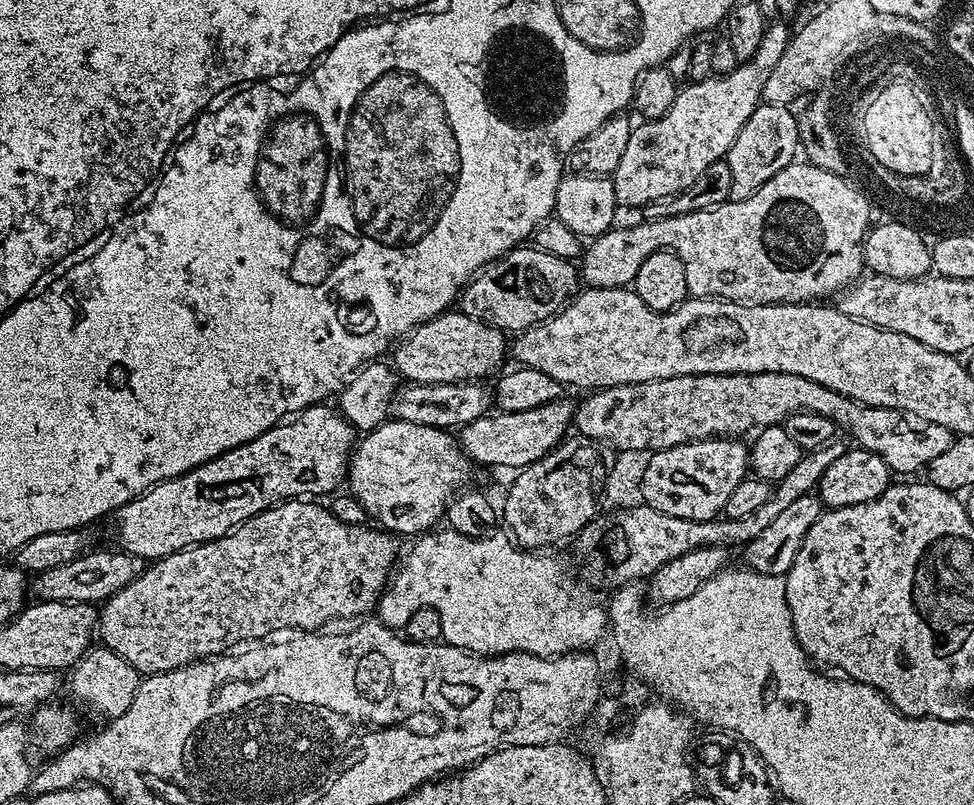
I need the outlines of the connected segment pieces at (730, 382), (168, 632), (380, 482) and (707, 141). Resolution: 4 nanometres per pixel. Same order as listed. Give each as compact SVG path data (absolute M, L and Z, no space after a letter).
M763 372L753 376L679 376L662 378L654 382L602 388L585 396L588 397L581 404L577 403L574 408L574 428L577 428L575 431L581 437L611 444L621 453L651 454L660 452L663 448L673 448L695 440L740 438L745 435L743 432L751 433L770 424L780 424L795 412L813 412L822 414L822 418L830 418L830 422L834 422L837 429L844 431L845 428L856 439L853 441L859 447L878 454L878 458L882 458L882 462L886 462L886 466L896 474L916 472L919 468L920 471L927 469L928 464L938 455L945 453L954 441L954 434L946 430L946 426L938 426L938 422L920 423L907 412L860 404L818 382L810 382L810 378L798 378L794 374Z
M304 498L286 500L282 504L275 504L272 508L267 508L259 516L252 516L245 524L240 525L239 528L233 528L228 535L222 538L211 540L205 544L194 544L191 548L183 548L181 552L175 552L162 557L161 560L149 563L145 567L144 573L134 582L130 582L130 586L118 590L118 594L114 594L108 600L103 601L98 612L98 636L104 639L101 640L103 647L110 649L114 654L118 654L126 662L130 662L130 666L134 666L142 674L169 672L170 670L184 668L188 664L194 664L198 660L223 656L229 650L235 649L245 642L263 641L267 637L264 635L267 632L274 631L275 628L320 630L323 629L320 628L323 624L328 624L331 620L348 620L351 616L364 618L375 613L380 603L380 595L388 587L390 577L398 564L396 544L392 541L395 539L387 531L377 530L375 527L372 527L372 529L364 524L350 526L346 522L338 522L338 518L334 518L334 514L325 505L323 508L320 504L323 503L309 502Z
M389 418L373 432L359 437L348 462L346 484L381 529L416 538L445 519L450 494L467 485L464 483L468 480L468 468L470 461L460 451L451 431Z
M769 23L762 34L762 43L747 62L740 62L732 73L725 76L711 75L706 80L689 83L689 88L681 87L664 117L637 123L630 134L630 142L626 142L626 150L616 171L610 177L617 201L623 207L625 204L636 210L643 209L645 204L663 202L670 196L685 192L704 173L706 166L725 159L734 138L738 138L738 130L746 126L750 114L754 114L756 107L762 103L762 86L766 86L766 78L770 78L770 70L780 64L780 59L788 49L789 39L790 29L786 25Z

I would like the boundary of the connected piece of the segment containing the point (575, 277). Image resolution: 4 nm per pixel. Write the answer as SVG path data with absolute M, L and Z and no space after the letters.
M521 246L513 248L506 255L480 268L465 285L458 298L458 306L471 320L482 321L508 334L519 334L534 325L541 324L560 311L575 295L577 284L579 287L579 271L571 261L546 253L535 246Z

